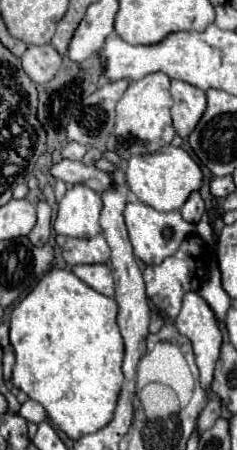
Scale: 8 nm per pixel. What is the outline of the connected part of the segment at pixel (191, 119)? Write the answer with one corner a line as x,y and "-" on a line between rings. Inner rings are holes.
172,81
170,93
174,99
172,105
174,129
182,139
186,139
206,109
206,93
184,81

